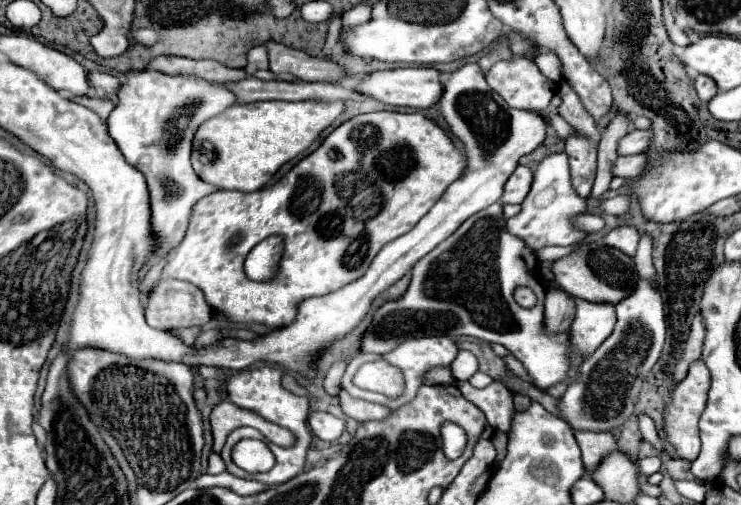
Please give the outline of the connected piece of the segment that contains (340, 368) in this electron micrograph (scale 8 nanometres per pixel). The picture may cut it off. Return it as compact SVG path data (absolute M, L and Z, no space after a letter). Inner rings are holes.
M335 362L335 364L329 368L329 372L327 372L327 376L325 376L325 382L323 382L327 394L337 396L337 394L341 392L339 380L341 380L341 376L343 376L343 372L345 372L345 366L347 366L347 362Z

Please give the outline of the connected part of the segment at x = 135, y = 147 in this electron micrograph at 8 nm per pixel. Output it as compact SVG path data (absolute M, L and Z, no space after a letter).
M143 70L143 72L129 72L125 74L125 80L117 92L117 106L111 112L107 124L109 124L109 134L115 140L115 144L119 146L121 154L125 156L125 160L135 166L137 170L141 170L141 174L147 180L149 186L149 194L151 194L151 224L153 224L153 232L157 234L159 242L161 242L161 250L155 254L155 258L167 254L173 246L177 246L189 226L189 218L193 214L193 206L205 198L205 194L213 194L217 188L213 184L203 182L191 168L191 140L195 130L199 128L201 122L205 122L207 118L223 112L225 108L229 108L235 102L235 96L225 90L219 84L213 82L205 82L201 78L195 76L167 76L155 70Z

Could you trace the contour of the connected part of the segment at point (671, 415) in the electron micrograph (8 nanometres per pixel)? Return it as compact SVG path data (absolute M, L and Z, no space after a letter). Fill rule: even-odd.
M697 360L697 362L691 364L687 378L675 388L673 400L671 400L671 404L665 408L665 422L663 422L665 442L671 444L671 446L675 448L675 452L677 452L677 456L679 456L681 460L687 460L687 462L693 462L693 460L699 456L701 442L699 442L697 422L699 422L701 412L705 410L707 390L709 390L709 370L707 370L707 366L705 366L701 360Z

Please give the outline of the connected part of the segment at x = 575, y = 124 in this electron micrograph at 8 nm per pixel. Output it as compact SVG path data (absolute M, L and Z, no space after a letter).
M561 82L557 88L557 94L561 96L561 106L559 106L559 116L573 128L573 134L565 138L565 152L569 154L569 164L571 164L571 182L575 192L581 198L587 198L591 194L591 186L595 180L595 170L597 170L597 142L601 140L601 130L595 126L593 118L585 112L579 96L569 88L567 82Z

